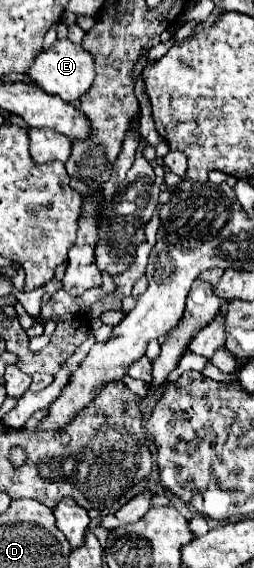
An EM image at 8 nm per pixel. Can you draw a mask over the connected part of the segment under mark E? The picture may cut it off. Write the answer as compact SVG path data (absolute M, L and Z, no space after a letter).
M68 38L66 40L56 40L50 50L42 50L28 74L34 78L34 82L44 92L48 92L52 96L58 96L58 98L62 98L66 102L78 100L92 86L94 76L96 76L94 62L92 62L90 54L82 46L72 44Z

